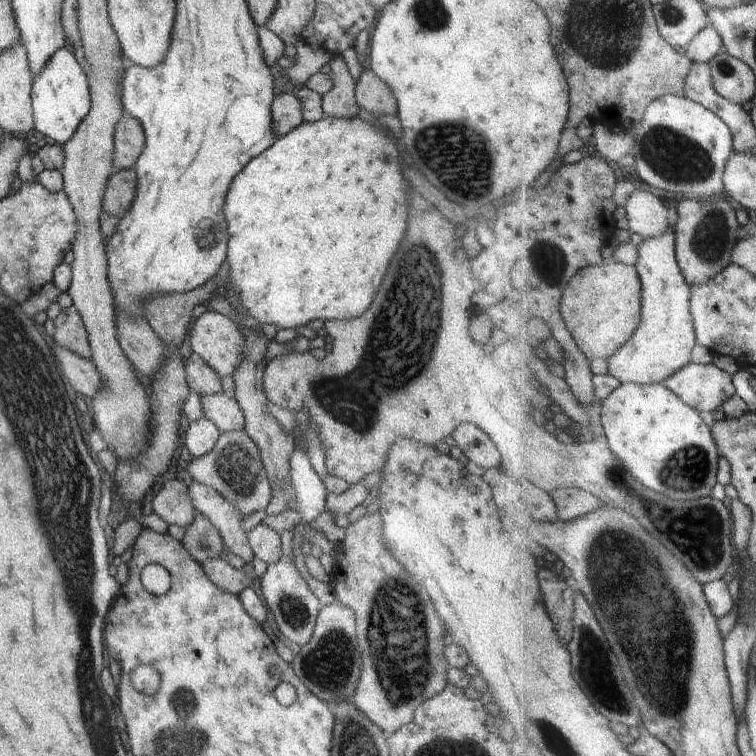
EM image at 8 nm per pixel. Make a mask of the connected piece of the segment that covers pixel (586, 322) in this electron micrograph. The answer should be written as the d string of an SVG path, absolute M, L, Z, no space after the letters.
M614 261L588 267L571 280L563 298L563 315L582 352L592 361L616 356L643 322L644 285L639 268Z

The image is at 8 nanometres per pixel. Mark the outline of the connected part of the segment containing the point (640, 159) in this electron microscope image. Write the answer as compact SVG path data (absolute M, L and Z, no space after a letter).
M675 94L662 96L648 107L647 114L636 133L635 166L638 174L648 180L654 188L667 190L676 197L714 198L725 193L725 171L728 161L735 154L734 134L727 121L722 120L712 109L698 104L690 98Z

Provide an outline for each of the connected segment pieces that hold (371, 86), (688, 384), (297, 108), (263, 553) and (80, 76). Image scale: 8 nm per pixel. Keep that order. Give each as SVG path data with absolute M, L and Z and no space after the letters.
M367 66L357 81L355 100L374 116L399 116L397 101L390 88L384 85Z
M691 362L690 366L669 376L666 387L700 412L714 412L737 393L735 376L719 364Z
M292 93L280 94L273 99L271 105L273 132L278 137L289 134L303 120L303 105L301 101Z
M258 524L246 532L247 540L254 554L267 565L276 563L282 557L281 537L265 524Z
M60 48L44 66L44 70L33 78L31 108L35 129L40 134L62 146L72 139L91 108L86 71L78 65L72 51Z

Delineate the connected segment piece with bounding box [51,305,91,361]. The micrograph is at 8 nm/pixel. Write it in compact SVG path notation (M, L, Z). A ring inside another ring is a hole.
M73 305L70 308L62 308L60 314L54 318L53 326L55 330L51 339L54 342L91 361L87 333L80 314Z

